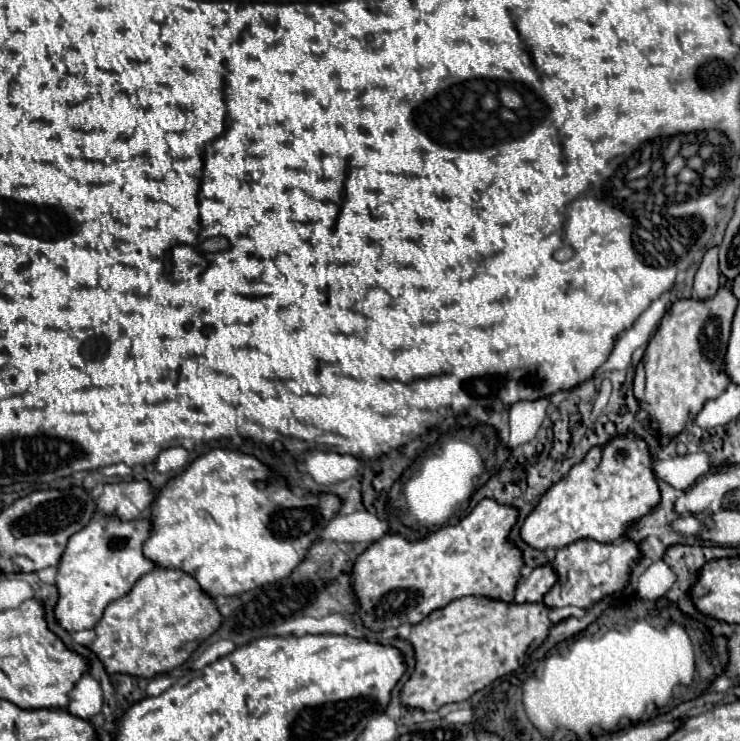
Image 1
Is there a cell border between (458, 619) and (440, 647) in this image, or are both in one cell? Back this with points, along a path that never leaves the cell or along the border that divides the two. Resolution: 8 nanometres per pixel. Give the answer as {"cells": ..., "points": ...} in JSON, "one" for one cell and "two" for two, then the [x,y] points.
{"cells":"one","points":[[436,628]]}

